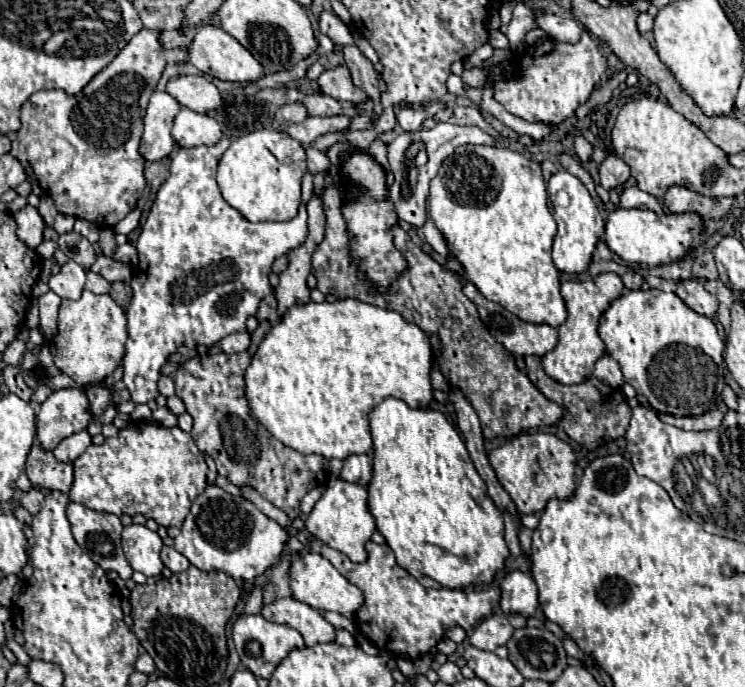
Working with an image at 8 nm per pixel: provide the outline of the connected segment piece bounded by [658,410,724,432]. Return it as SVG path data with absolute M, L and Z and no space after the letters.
M714 410L714 412L706 412L702 416L688 416L688 418L676 418L676 416L670 416L670 414L658 414L658 418L666 424L672 424L676 428L682 428L682 430L712 430L712 428L718 428L722 424L722 418L724 414L720 410Z

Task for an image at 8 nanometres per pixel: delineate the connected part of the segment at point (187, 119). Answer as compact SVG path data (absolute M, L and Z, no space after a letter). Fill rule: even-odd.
M182 108L174 120L172 138L182 148L196 148L196 146L214 146L222 138L222 130L218 122L206 114L192 112Z

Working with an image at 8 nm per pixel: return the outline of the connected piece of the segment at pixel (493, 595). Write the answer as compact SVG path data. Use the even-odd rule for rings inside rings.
M310 538L308 550L324 556L346 580L364 592L364 604L354 614L354 624L380 652L388 652L394 658L422 658L426 652L438 646L438 642L446 636L446 630L460 626L470 632L482 618L494 612L498 602L498 588L424 588L414 576L396 564L394 554L386 544L380 546L366 542L368 560L362 564L350 562L350 558L346 558L342 552L326 546L318 538Z

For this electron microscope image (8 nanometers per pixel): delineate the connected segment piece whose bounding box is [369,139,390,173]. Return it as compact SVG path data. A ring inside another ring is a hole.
M376 139L370 145L369 153L383 167L386 173L390 172L386 145L382 141Z

